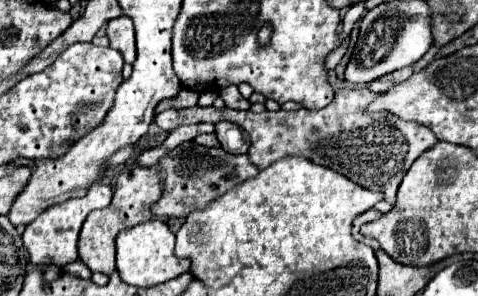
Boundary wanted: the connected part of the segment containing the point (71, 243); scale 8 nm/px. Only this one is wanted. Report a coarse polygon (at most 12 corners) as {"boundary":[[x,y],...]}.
{"boundary":[[92,184],[42,212],[22,234],[34,266],[78,260],[78,232],[112,188]]}

